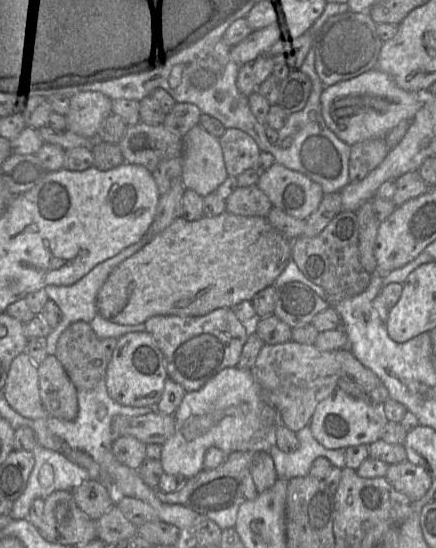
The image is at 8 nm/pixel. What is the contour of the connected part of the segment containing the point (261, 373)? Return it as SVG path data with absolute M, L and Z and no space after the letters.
M288 341L276 345L263 345L250 368L264 404L274 407L278 423L296 433L307 426L317 405L337 389L337 381L343 376L351 377L363 388L369 400L382 406L390 397L380 378L363 366L348 348L320 351L314 345Z

